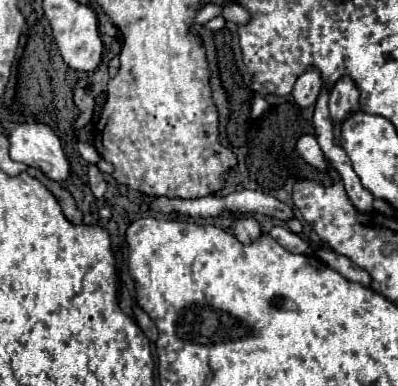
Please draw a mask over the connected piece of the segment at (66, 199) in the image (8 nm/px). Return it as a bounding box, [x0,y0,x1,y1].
[28,168,84,224]

